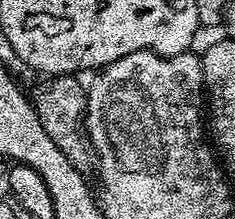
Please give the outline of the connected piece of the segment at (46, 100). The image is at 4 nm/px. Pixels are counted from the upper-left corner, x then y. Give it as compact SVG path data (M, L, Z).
M54 75L37 82L31 88L30 98L32 107L38 113L38 121L42 121L42 129L50 133L54 145L66 153L66 161L74 165L81 175L88 177L97 170L98 156L92 149L92 142L88 140L88 133L84 129L84 112L88 109L88 92L85 84L79 83L76 75Z

